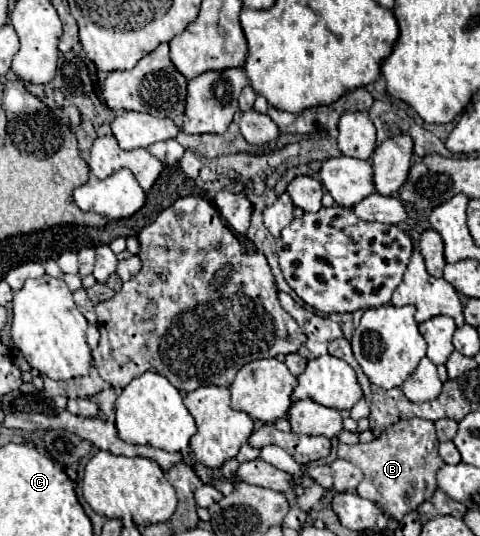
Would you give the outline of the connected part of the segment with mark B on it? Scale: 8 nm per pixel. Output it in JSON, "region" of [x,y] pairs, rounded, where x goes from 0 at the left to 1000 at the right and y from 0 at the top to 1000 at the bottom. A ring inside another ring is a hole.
{"region":[[[858,780],[838,784],[800,802],[771,828],[704,828],[704,854],[738,862],[758,892],[746,907],[746,925],[775,933],[800,948],[800,955],[825,970],[842,963],[842,955],[871,948],[879,937],[900,929],[908,918],[908,881],[925,869],[913,847],[913,813],[900,784]]]}

